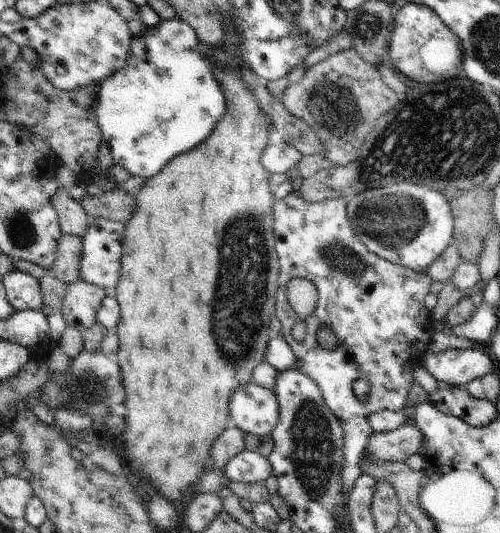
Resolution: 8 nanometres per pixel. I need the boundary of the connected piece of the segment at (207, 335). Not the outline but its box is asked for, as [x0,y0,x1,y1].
[113,31,280,505]

